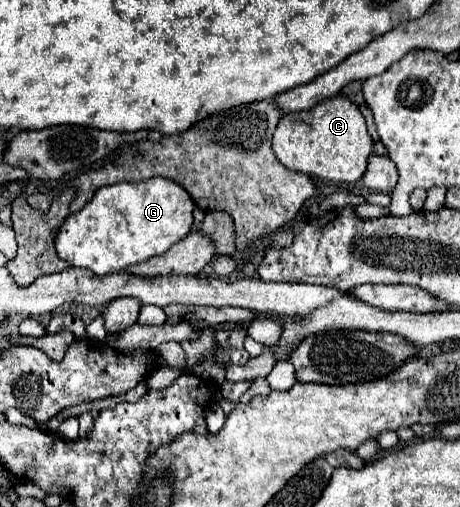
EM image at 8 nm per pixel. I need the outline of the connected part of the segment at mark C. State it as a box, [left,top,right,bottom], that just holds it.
[273,95,373,183]

